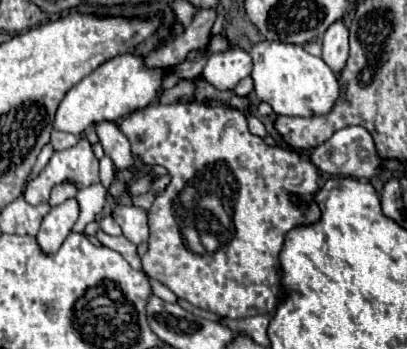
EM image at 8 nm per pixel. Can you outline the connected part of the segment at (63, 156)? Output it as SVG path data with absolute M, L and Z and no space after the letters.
M82 138L76 146L54 152L48 166L40 172L40 176L28 182L24 198L28 204L48 202L50 190L60 182L74 182L78 188L86 188L90 184L98 184L98 158L92 152L92 146L86 138Z

